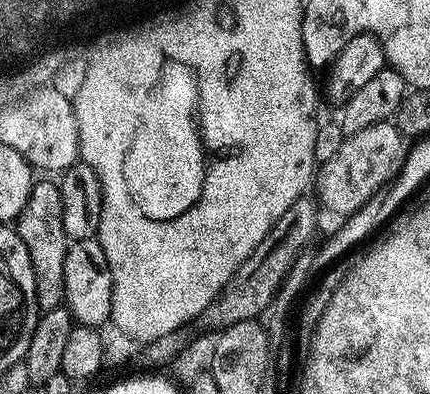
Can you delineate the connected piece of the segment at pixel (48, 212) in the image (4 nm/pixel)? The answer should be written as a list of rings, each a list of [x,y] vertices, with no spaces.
[[[39,180],[35,184],[28,203],[16,219],[16,228],[20,239],[24,239],[24,245],[28,247],[32,259],[38,288],[39,310],[45,311],[61,306],[66,295],[64,261],[68,238],[65,231],[62,191],[55,182],[53,185],[50,181]]]

